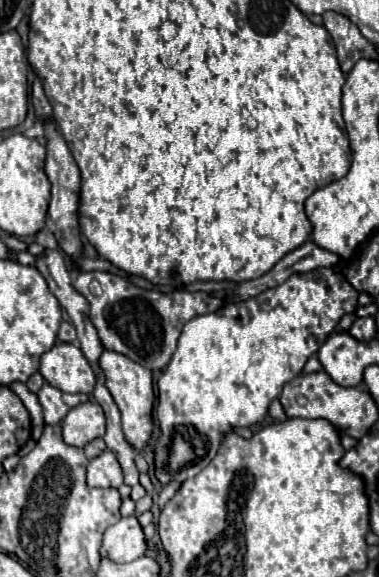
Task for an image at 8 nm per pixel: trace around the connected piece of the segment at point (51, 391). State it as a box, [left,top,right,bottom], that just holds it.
[37,384,89,424]

